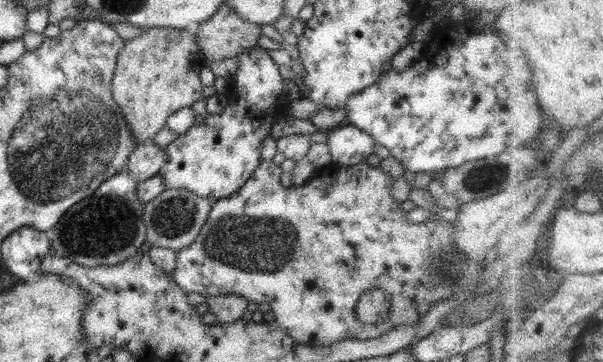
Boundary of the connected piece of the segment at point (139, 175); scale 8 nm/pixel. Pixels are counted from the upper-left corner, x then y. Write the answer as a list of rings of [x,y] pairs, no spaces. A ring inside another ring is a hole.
[[[154,142],[138,144],[128,157],[125,169],[139,183],[160,174],[166,164],[166,151]]]

